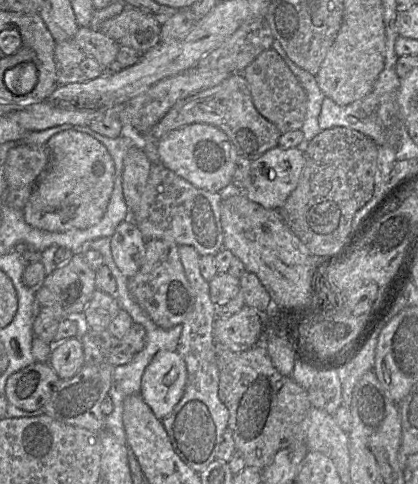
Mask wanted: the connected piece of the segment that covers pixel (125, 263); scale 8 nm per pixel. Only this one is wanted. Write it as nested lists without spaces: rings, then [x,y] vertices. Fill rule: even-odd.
[[[129,218],[120,222],[110,237],[112,258],[127,278],[139,270],[145,256],[145,238]]]

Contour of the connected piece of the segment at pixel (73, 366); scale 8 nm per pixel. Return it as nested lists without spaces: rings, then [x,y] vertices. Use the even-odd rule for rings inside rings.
[[[68,335],[54,340],[50,344],[47,362],[59,379],[73,377],[85,364],[80,340],[75,335]]]

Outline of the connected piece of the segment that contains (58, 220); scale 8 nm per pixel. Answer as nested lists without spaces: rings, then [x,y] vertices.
[[[73,129],[53,135],[47,141],[46,147],[49,151],[49,163],[33,184],[29,198],[18,210],[19,218],[34,228],[50,232],[94,226],[101,220],[113,191],[115,165],[111,155],[94,137]]]

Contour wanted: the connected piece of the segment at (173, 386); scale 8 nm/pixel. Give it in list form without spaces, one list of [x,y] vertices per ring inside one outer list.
[[[160,350],[144,370],[140,395],[156,418],[165,418],[183,396],[187,368],[176,351]]]

